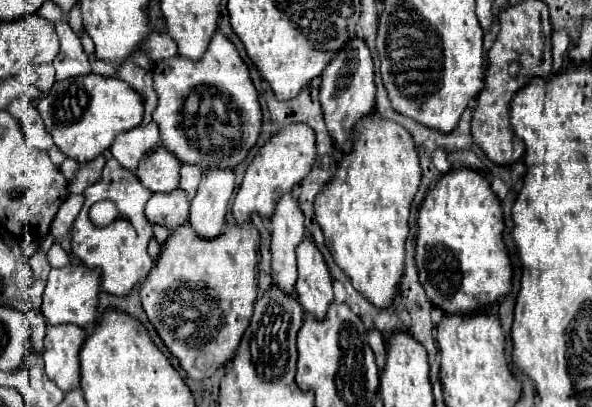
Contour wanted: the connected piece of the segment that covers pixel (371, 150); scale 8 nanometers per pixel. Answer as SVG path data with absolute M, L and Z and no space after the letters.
M367 114L361 118L359 138L353 140L353 148L343 154L333 180L315 198L315 220L325 234L335 264L379 308L393 302L403 276L409 208L419 180L419 156L411 134L401 124Z

